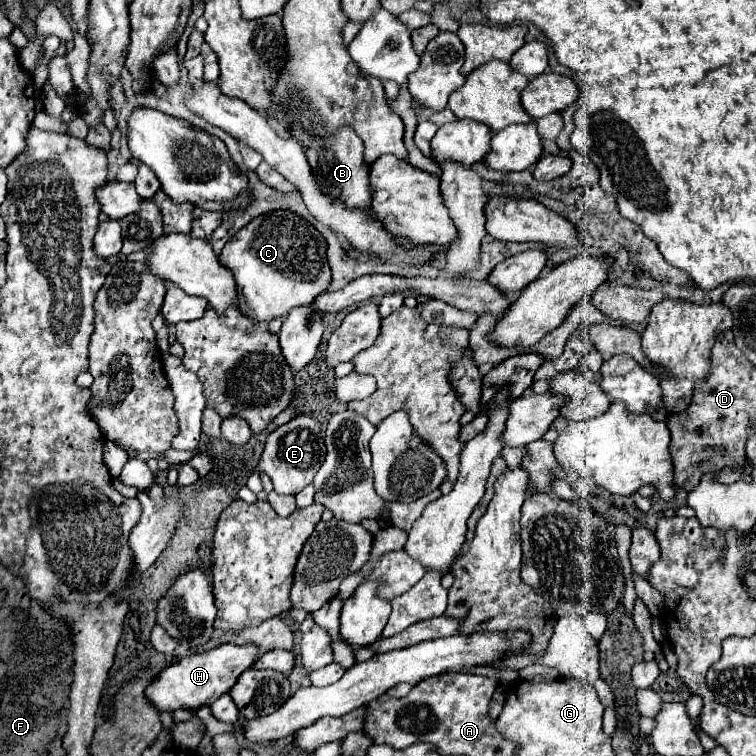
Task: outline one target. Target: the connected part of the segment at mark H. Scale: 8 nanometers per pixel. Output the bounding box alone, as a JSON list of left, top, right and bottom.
[145,644,295,712]

